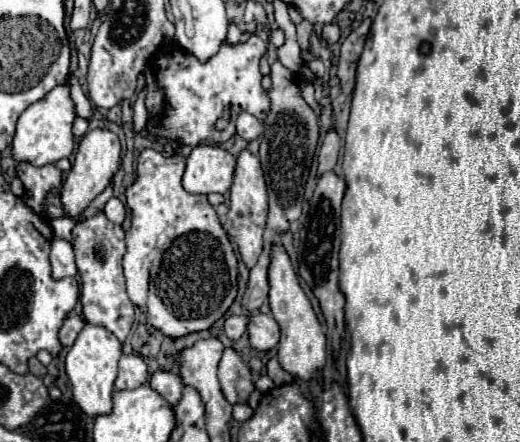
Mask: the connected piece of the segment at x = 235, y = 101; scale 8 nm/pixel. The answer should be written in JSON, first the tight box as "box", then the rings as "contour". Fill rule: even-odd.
{"box":[148,34,270,146],"contour":[[[252,34],[246,44],[222,44],[220,52],[212,56],[206,64],[200,64],[194,56],[180,50],[174,42],[164,44],[164,48],[154,58],[152,66],[158,84],[164,88],[168,106],[156,126],[148,124],[150,134],[156,138],[174,138],[186,146],[198,146],[200,142],[224,144],[234,136],[234,122],[240,112],[256,114],[256,118],[264,124],[270,108],[268,94],[260,84],[262,74],[258,70],[258,60],[264,52],[266,44],[256,34]],[[226,108],[230,108],[228,126],[224,132],[216,132],[214,122],[222,118]]]}

